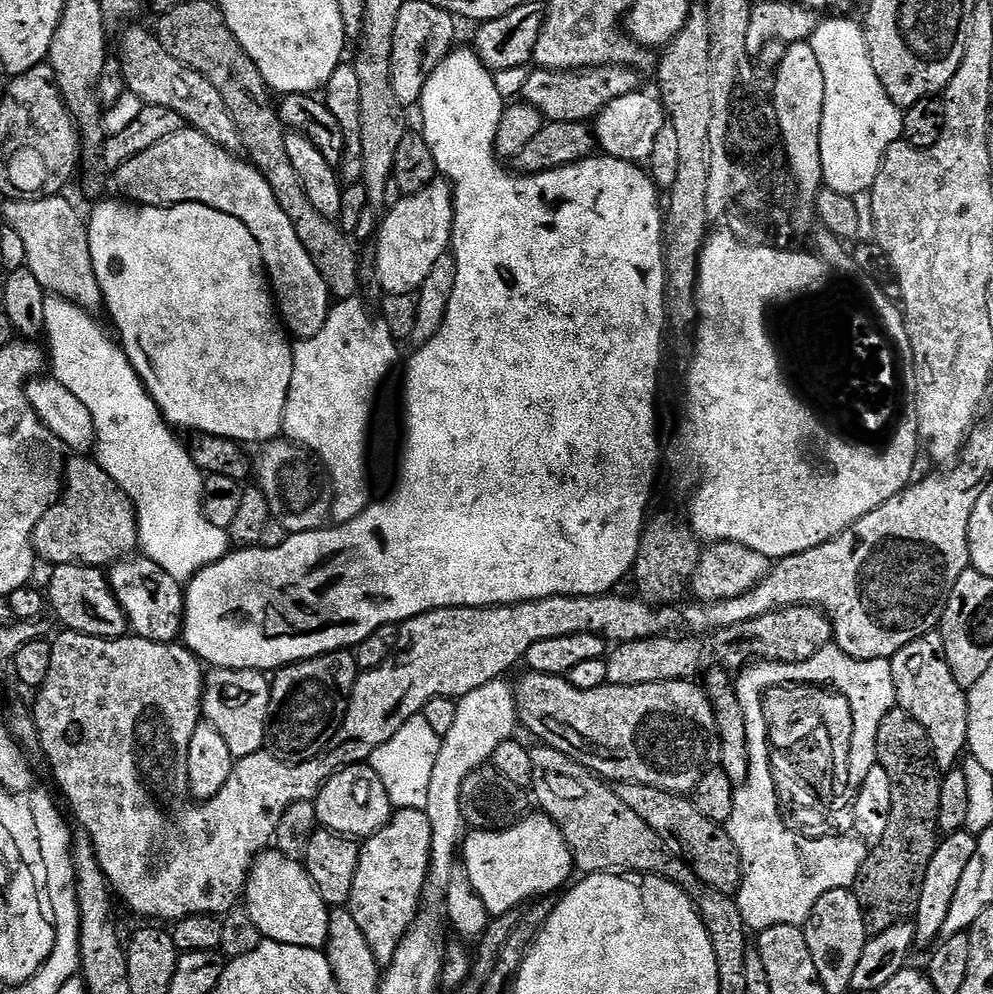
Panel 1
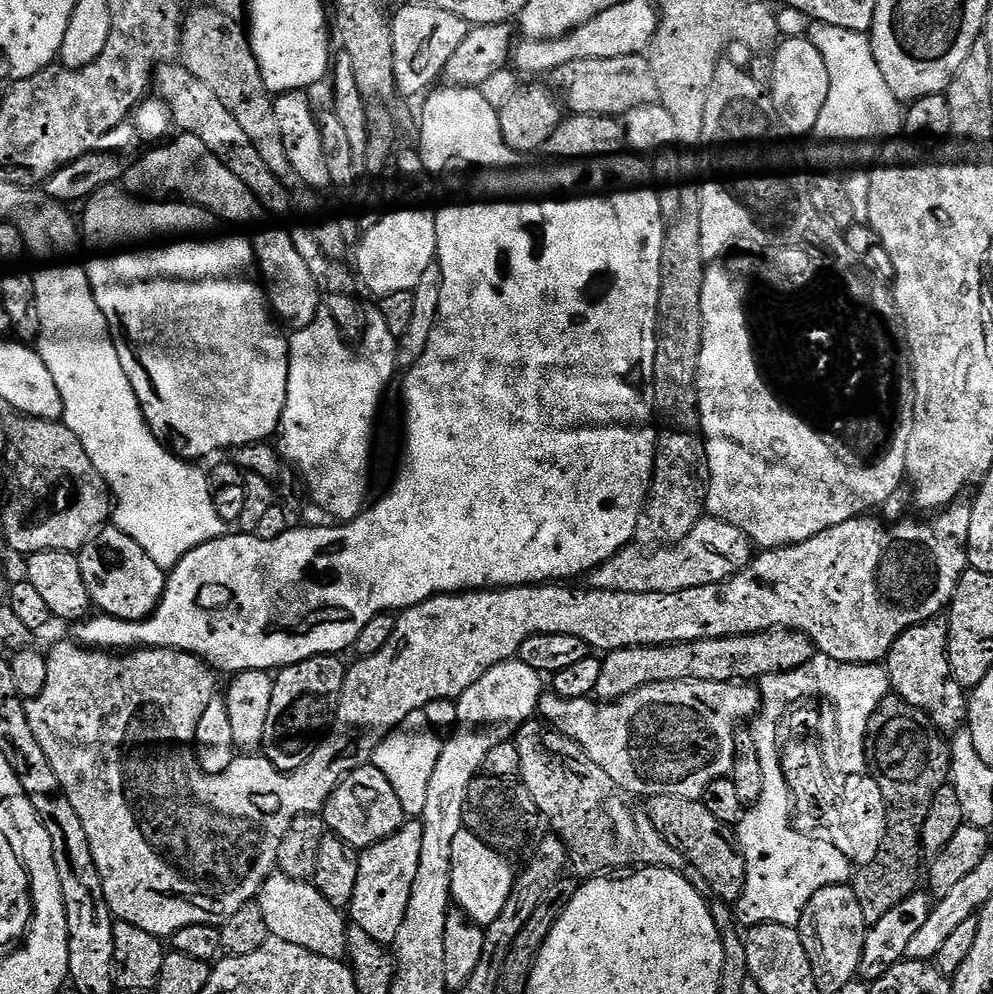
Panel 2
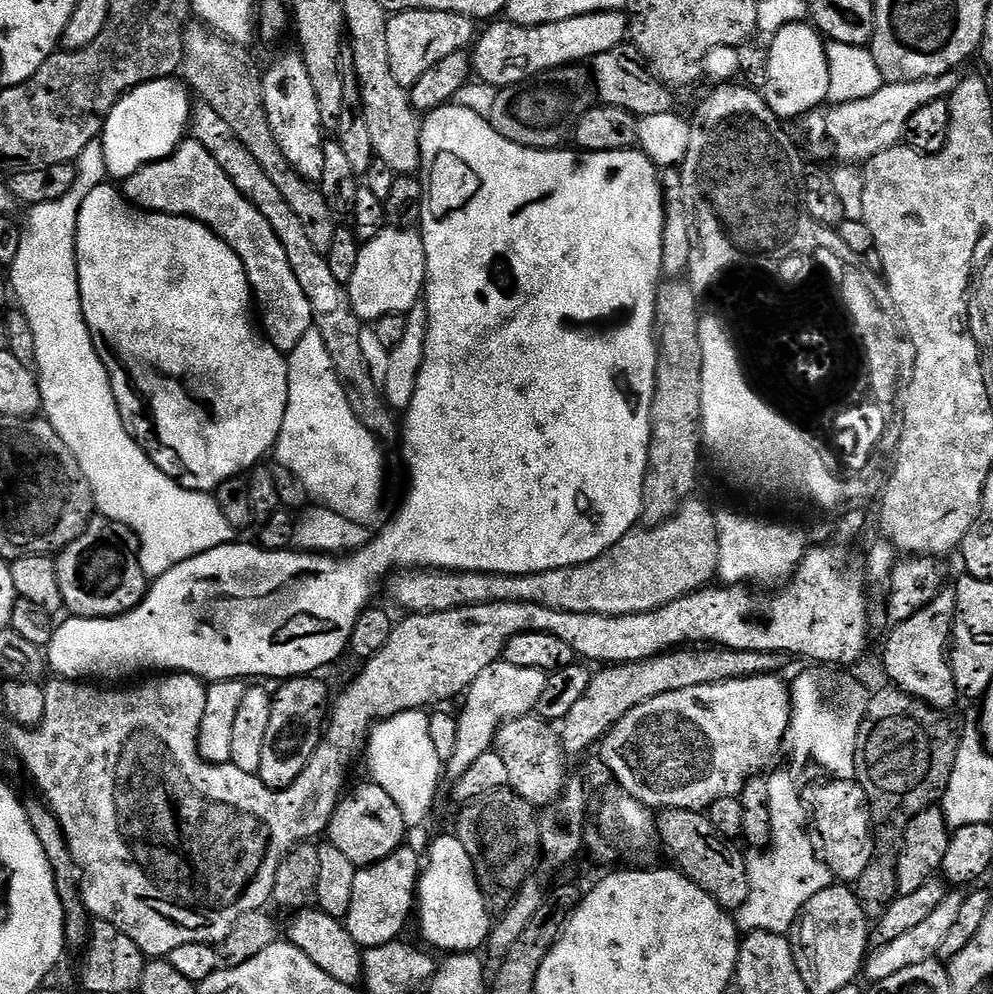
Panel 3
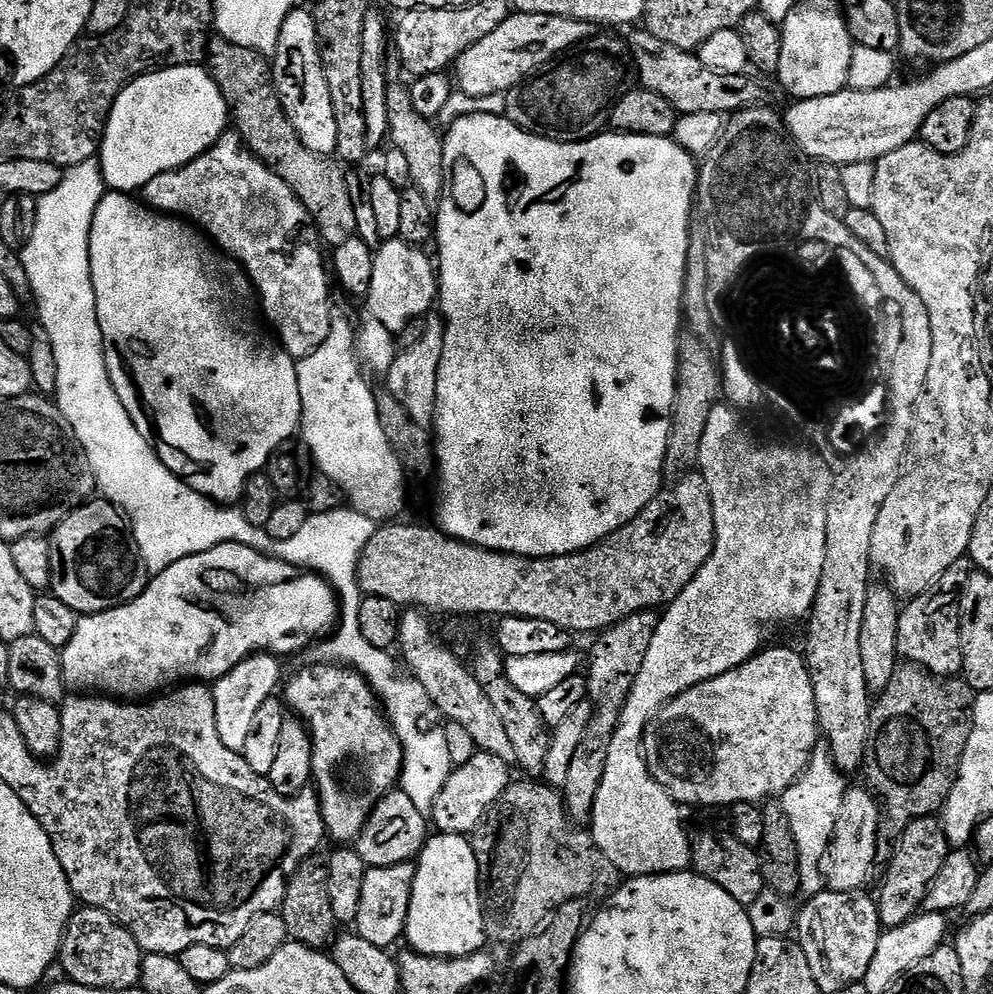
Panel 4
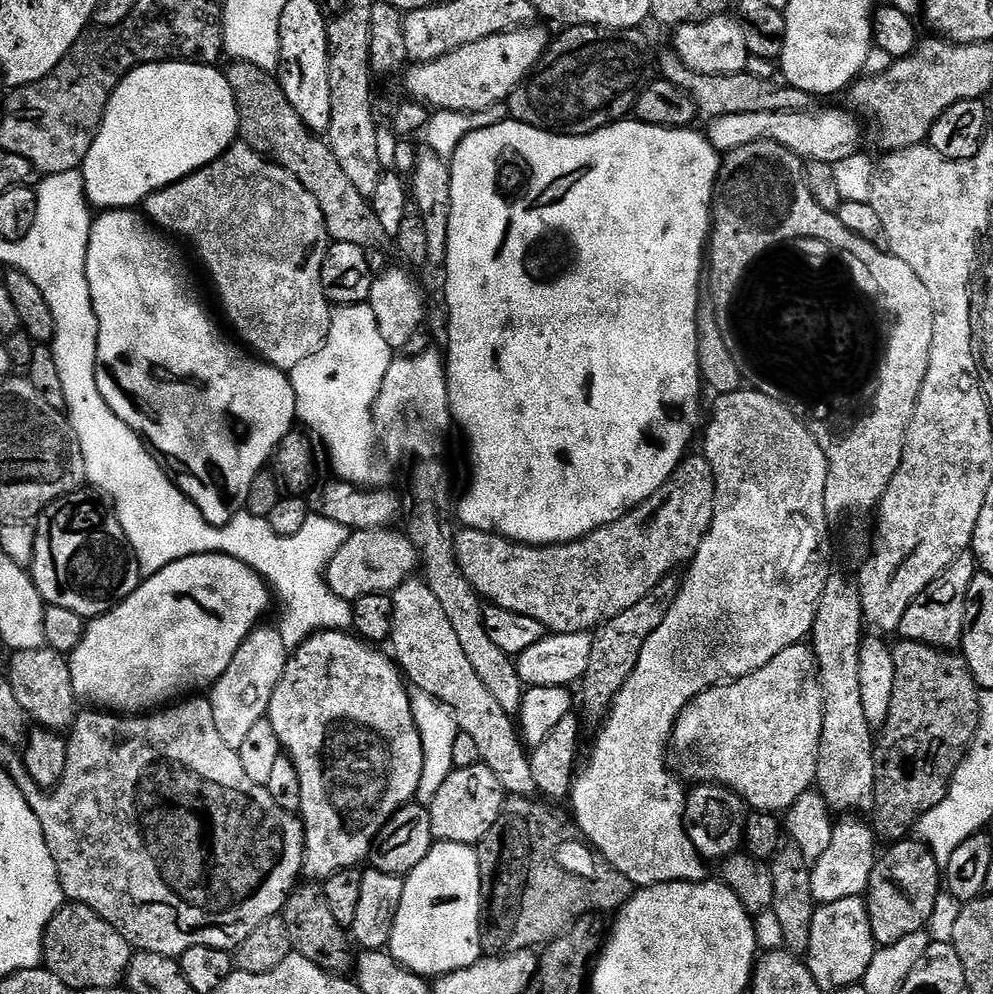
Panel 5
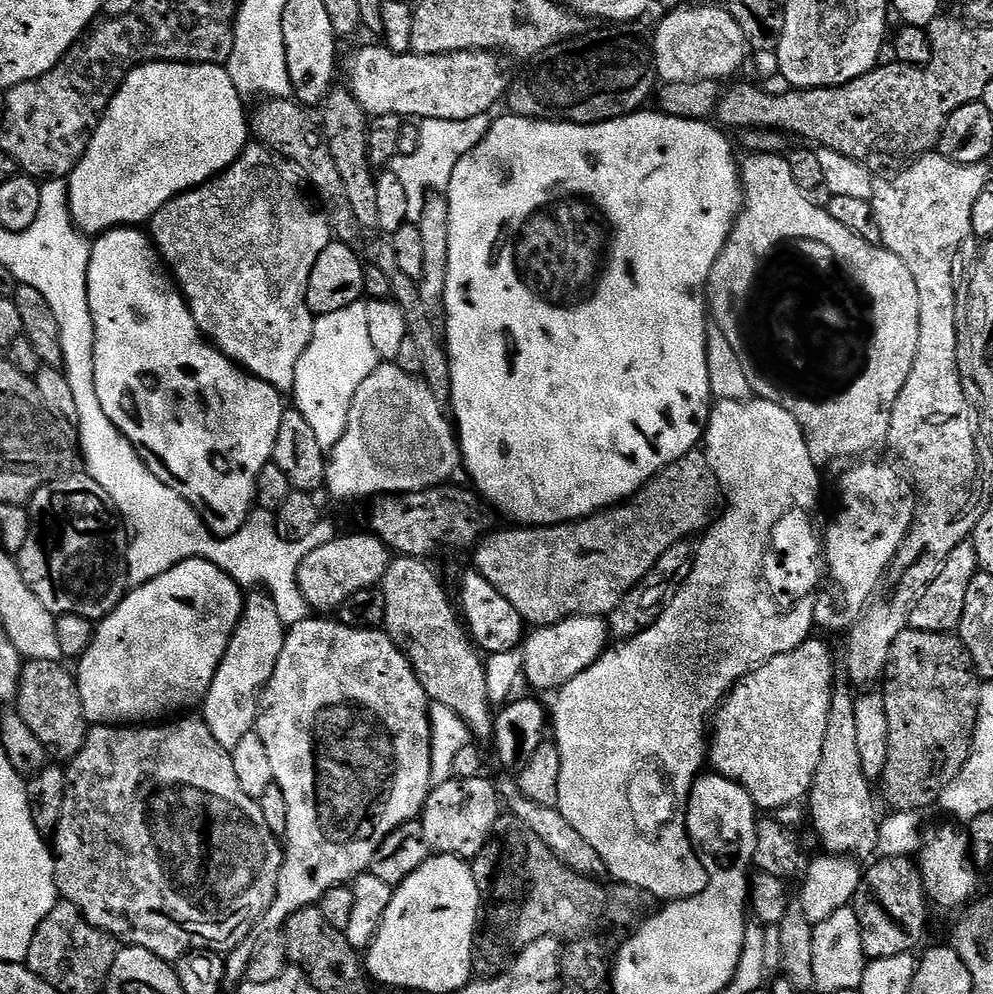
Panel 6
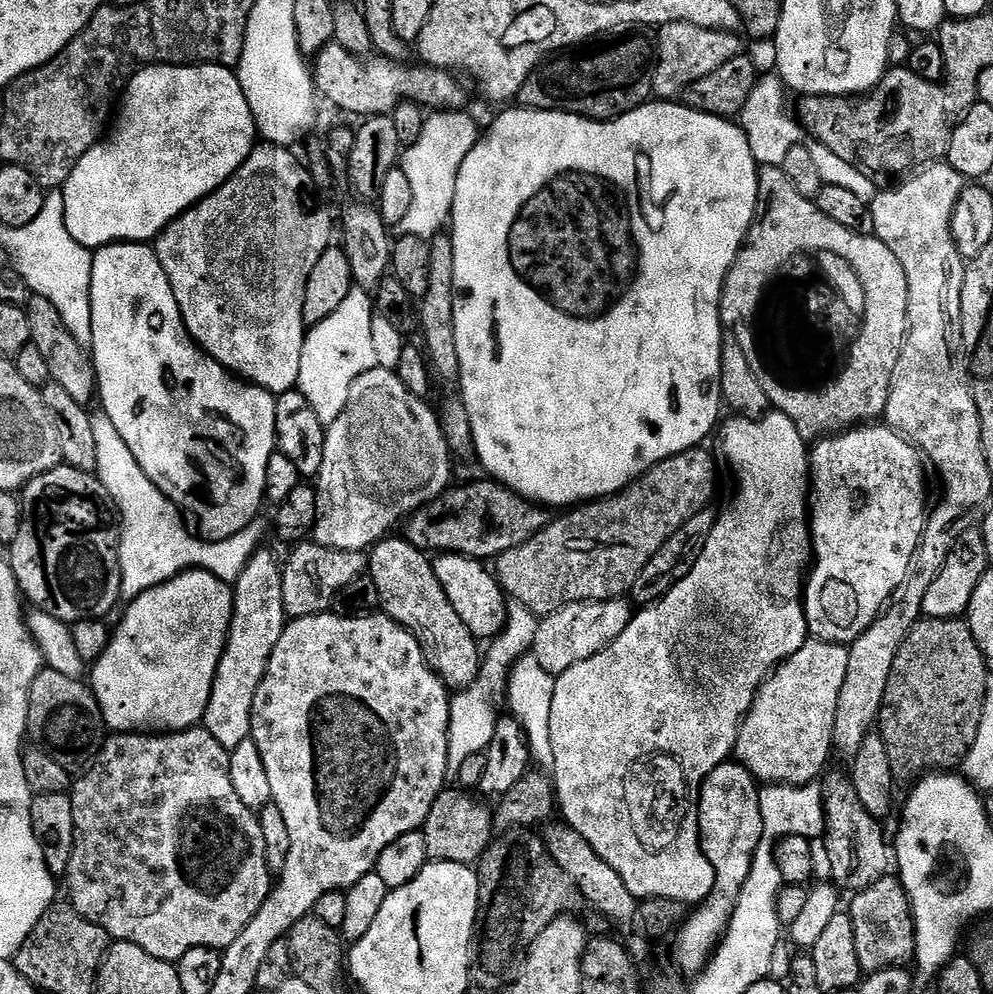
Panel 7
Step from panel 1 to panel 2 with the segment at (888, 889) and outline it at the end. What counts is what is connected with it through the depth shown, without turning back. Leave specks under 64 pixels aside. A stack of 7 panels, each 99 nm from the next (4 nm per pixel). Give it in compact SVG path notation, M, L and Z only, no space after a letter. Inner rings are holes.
M890 694L876 707L876 712L868 723L868 755L871 771L881 786L882 794L888 803L888 831L881 848L874 860L863 865L854 876L856 897L862 906L862 914L866 918L866 922L871 926L874 922L878 922L878 918L890 914L890 910L894 910L894 906L898 906L898 902L910 898L910 894L914 894L921 887L920 835L938 790L949 783L952 771L952 750L945 733L932 725L932 719L921 708L910 706L900 696Z

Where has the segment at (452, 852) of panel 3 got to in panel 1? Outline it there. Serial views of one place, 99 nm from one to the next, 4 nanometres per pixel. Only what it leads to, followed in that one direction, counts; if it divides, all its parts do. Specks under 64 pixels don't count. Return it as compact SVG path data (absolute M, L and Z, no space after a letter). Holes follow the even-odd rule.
M525 815L507 828L472 830L463 837L462 867L470 886L474 886L478 898L482 898L482 906L486 906L489 917L517 911L537 898L551 897L573 879L572 851L566 838L562 838L562 830L558 830L550 817L532 815Z

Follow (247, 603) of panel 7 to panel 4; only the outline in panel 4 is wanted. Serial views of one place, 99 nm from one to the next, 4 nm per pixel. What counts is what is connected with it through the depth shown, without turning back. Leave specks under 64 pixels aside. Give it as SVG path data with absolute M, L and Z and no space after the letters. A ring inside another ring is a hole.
M271 654L247 656L238 666L234 666L234 670L215 681L212 697L214 718L218 722L218 738L222 738L222 743L230 750L243 753L246 738L250 738L250 726L254 726L254 714L258 714L258 706L277 695L281 687L280 664L281 661Z

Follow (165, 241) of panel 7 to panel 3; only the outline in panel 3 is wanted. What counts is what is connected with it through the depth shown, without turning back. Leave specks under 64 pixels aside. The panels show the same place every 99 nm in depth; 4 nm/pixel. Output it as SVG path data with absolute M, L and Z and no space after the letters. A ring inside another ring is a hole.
M185 139L174 154L153 164L142 166L122 181L122 191L133 204L149 212L170 212L174 216L191 216L195 220L204 221L225 238L231 237L232 223L236 219L244 220L240 224L243 240L235 241L234 247L247 266L248 280L252 283L253 291L258 293L259 303L261 300L268 310L278 307L280 288L286 287L289 280L297 298L300 299L301 306L304 307L304 321L301 322L300 329L290 333L288 337L274 336L273 344L280 352L290 354L305 334L313 329L316 319L312 300L306 296L305 288L297 280L297 274L285 246L274 231L267 233L268 239L260 240L261 232L264 230L266 232L271 227L271 222L262 210L237 188L235 181L224 171L223 164L199 140Z

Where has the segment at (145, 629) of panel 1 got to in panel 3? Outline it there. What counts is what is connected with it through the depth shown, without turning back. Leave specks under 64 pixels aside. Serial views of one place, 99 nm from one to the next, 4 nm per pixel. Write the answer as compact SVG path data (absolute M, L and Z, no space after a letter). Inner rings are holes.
M96 518L88 529L64 547L58 556L60 595L74 616L121 616L148 595L150 578L140 561L136 535L117 520Z

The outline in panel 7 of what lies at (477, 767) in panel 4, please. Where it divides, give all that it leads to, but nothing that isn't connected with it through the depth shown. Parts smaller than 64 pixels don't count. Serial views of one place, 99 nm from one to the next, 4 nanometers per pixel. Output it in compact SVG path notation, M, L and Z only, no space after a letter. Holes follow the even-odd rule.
M460 786L453 787L445 787L438 794L434 806L430 806L430 814L422 829L426 838L426 850L432 860L472 866L479 861L494 839L493 809L487 808L483 799L475 795L472 797L471 791Z

